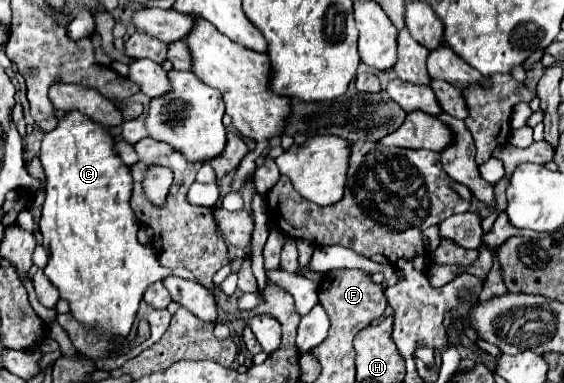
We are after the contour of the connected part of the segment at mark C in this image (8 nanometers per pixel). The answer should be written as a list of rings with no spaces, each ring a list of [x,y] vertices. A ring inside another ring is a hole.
[[[69,112],[59,120],[55,130],[45,134],[39,158],[47,176],[47,198],[39,222],[43,248],[49,252],[49,262],[43,272],[59,290],[59,296],[69,302],[69,312],[77,322],[95,334],[125,338],[133,326],[147,286],[169,274],[169,268],[163,268],[159,264],[155,248],[143,246],[137,240],[139,226],[129,206],[133,184],[129,168],[117,154],[113,154],[113,140],[107,130],[79,112]]]

